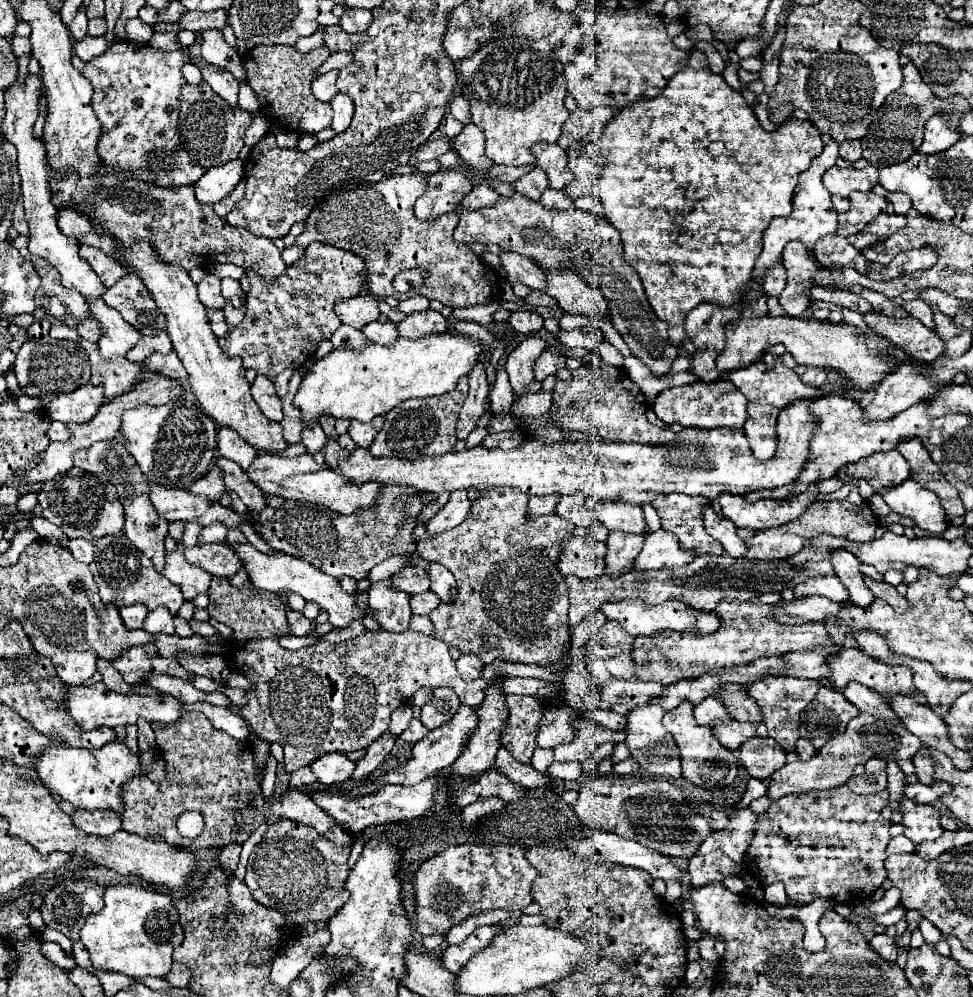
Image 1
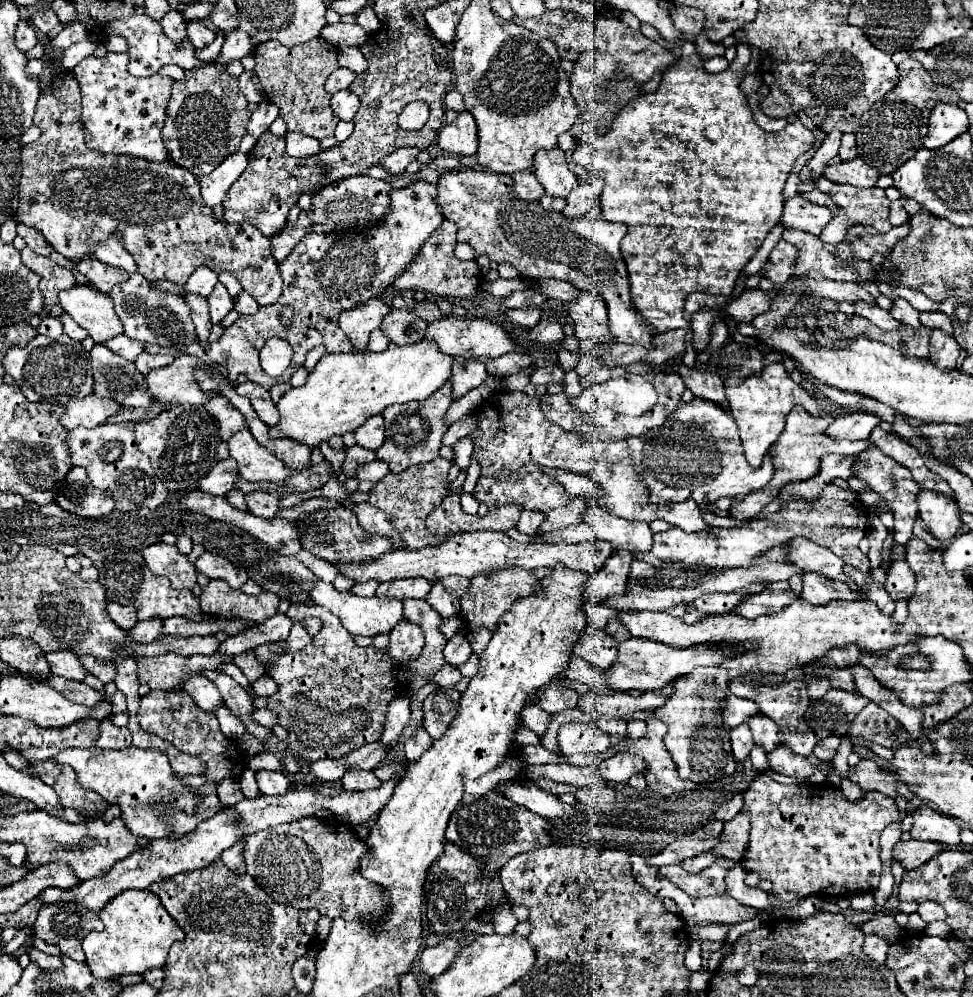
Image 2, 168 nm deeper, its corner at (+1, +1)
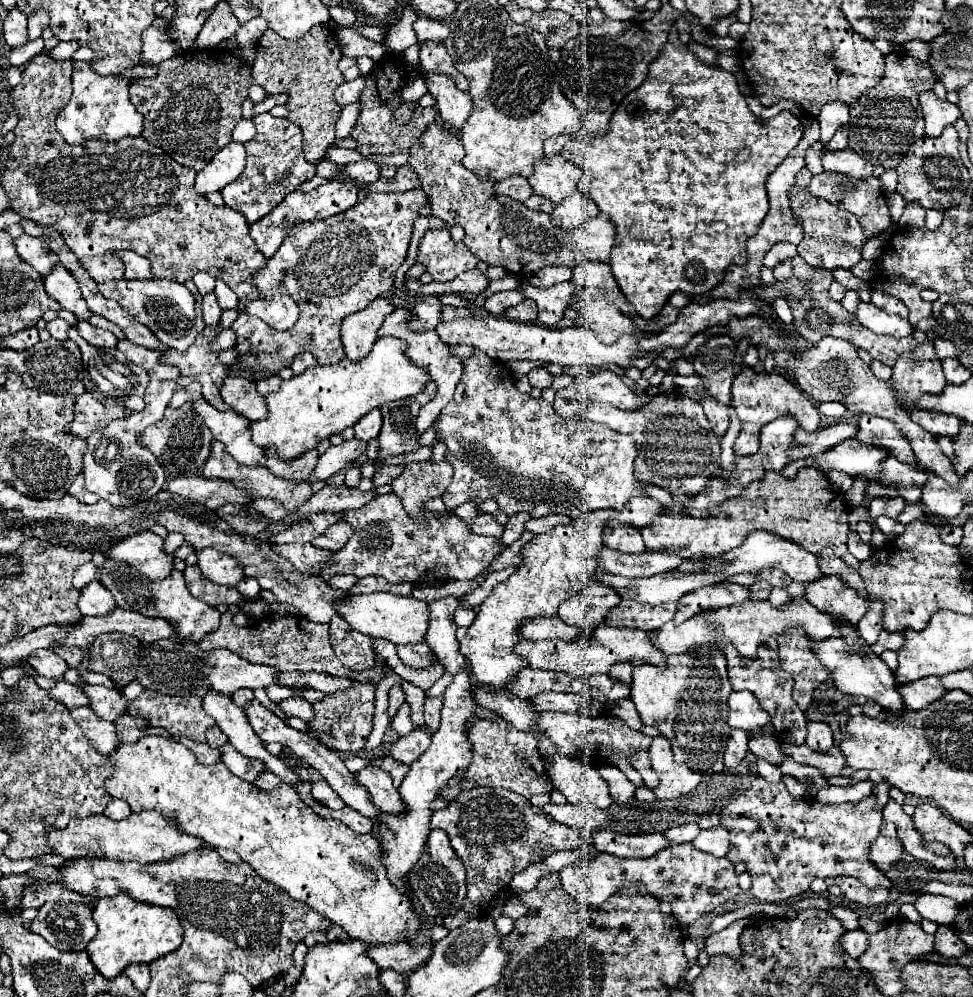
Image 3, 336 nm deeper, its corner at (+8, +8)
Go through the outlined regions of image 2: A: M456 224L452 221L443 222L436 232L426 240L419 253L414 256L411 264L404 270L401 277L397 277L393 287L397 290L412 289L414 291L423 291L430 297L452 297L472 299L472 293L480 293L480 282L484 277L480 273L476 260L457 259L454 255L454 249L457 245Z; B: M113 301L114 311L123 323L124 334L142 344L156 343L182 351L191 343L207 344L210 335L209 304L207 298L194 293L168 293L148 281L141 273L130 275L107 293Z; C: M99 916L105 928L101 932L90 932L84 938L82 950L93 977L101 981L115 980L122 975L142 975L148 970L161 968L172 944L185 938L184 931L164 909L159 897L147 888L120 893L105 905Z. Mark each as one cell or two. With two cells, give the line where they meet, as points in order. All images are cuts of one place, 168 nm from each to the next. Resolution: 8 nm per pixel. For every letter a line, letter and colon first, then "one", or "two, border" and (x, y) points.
A: one
B: two, border (183, 294), (182, 296), (189, 306), (190, 316), (199, 340)
C: one

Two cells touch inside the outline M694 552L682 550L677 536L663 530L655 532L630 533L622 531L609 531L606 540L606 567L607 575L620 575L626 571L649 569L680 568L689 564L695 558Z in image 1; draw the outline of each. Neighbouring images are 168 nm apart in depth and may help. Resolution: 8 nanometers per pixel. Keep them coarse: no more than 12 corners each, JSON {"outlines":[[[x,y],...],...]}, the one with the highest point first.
{"outlines":[[[648,532],[632,570],[672,569],[689,564],[677,536]],[[609,531],[606,574],[632,571],[647,532]]]}

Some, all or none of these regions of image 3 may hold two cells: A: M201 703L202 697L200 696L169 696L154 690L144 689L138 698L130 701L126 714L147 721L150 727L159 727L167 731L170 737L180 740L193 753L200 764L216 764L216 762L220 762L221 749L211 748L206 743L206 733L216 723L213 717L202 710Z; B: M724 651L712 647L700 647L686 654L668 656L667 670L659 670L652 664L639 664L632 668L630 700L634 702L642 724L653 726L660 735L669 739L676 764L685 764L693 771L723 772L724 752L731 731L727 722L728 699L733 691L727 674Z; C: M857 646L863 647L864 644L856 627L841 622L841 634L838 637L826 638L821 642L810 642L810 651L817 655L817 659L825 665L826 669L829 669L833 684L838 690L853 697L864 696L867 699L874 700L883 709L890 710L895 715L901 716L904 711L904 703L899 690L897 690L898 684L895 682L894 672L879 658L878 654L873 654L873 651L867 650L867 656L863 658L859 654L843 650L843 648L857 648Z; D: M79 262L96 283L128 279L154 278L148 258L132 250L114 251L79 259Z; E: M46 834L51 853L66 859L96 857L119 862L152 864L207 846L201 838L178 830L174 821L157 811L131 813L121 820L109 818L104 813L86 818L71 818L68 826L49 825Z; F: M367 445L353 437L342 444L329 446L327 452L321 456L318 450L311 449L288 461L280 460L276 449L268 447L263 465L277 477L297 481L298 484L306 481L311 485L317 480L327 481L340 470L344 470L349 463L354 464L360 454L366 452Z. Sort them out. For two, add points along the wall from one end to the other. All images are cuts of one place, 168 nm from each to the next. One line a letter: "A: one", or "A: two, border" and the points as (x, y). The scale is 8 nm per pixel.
A: two, border (179, 739), (187, 737), (205, 743)
B: one
C: one
D: two, border (113, 252), (124, 266), (122, 274), (124, 277)
E: one
F: two, border (319, 455), (314, 468), (306, 481)

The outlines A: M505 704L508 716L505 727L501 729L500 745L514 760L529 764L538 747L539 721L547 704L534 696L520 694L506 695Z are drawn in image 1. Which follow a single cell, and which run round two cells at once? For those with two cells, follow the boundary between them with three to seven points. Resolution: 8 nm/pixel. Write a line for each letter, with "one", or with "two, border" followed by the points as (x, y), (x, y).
A: one

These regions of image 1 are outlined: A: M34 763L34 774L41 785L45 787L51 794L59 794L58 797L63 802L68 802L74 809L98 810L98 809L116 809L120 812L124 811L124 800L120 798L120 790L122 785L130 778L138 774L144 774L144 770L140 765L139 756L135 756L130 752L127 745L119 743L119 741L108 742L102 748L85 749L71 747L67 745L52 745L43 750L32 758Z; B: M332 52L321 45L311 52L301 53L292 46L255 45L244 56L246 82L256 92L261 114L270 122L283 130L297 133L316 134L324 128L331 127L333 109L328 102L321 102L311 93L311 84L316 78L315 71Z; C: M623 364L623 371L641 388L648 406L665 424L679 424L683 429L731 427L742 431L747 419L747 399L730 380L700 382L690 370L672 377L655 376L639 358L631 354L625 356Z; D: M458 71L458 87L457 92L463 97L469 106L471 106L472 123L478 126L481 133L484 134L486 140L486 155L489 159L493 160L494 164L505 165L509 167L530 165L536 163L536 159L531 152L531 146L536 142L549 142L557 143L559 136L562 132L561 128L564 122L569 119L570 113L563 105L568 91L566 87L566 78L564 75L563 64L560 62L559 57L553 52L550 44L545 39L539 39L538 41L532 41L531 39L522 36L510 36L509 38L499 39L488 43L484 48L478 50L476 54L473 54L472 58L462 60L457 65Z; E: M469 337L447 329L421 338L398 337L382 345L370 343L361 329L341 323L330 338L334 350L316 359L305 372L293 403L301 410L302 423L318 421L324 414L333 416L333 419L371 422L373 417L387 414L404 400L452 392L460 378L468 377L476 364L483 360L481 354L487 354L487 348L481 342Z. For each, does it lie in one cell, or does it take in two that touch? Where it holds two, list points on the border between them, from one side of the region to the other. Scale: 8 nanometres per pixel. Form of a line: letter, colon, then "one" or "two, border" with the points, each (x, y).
A: one
B: one
C: two, border (698, 381), (678, 387), (666, 388), (654, 400), (652, 406)
D: one
E: two, border (369, 343), (364, 343), (356, 348), (336, 347), (334, 349)

